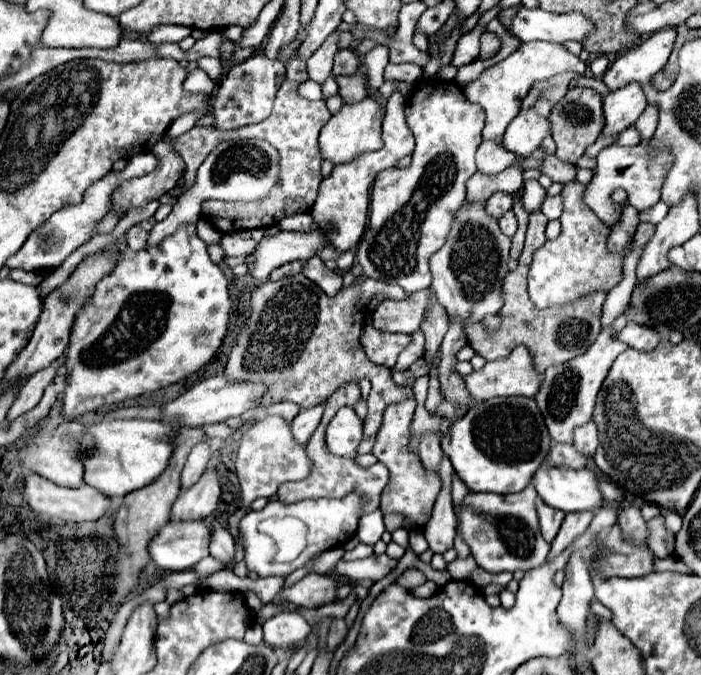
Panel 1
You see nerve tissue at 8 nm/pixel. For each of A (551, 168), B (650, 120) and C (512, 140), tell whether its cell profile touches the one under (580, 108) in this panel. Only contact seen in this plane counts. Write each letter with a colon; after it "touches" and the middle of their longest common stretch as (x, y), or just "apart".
A: touches (563, 161)
B: apart
C: touches (549, 126)

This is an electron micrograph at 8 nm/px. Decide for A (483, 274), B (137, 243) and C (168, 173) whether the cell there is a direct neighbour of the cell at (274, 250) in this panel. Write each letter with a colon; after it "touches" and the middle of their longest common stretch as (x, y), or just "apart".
A: apart
B: apart
C: apart

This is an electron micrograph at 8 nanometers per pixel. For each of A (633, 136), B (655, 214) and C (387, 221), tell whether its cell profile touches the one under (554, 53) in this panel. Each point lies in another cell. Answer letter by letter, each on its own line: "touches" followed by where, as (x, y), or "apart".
A: apart
B: apart
C: touches (480, 106)

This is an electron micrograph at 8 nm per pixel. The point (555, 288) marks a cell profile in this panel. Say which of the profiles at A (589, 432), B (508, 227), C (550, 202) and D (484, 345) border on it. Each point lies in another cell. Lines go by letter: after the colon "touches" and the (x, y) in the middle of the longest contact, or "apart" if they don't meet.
A: apart
B: apart
C: touches (562, 207)
D: touches (555, 304)

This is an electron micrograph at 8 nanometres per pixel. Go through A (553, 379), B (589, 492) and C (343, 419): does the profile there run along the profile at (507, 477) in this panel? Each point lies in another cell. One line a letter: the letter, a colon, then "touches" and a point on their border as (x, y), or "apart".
A: touches (543, 419)
B: touches (534, 471)
C: apart

